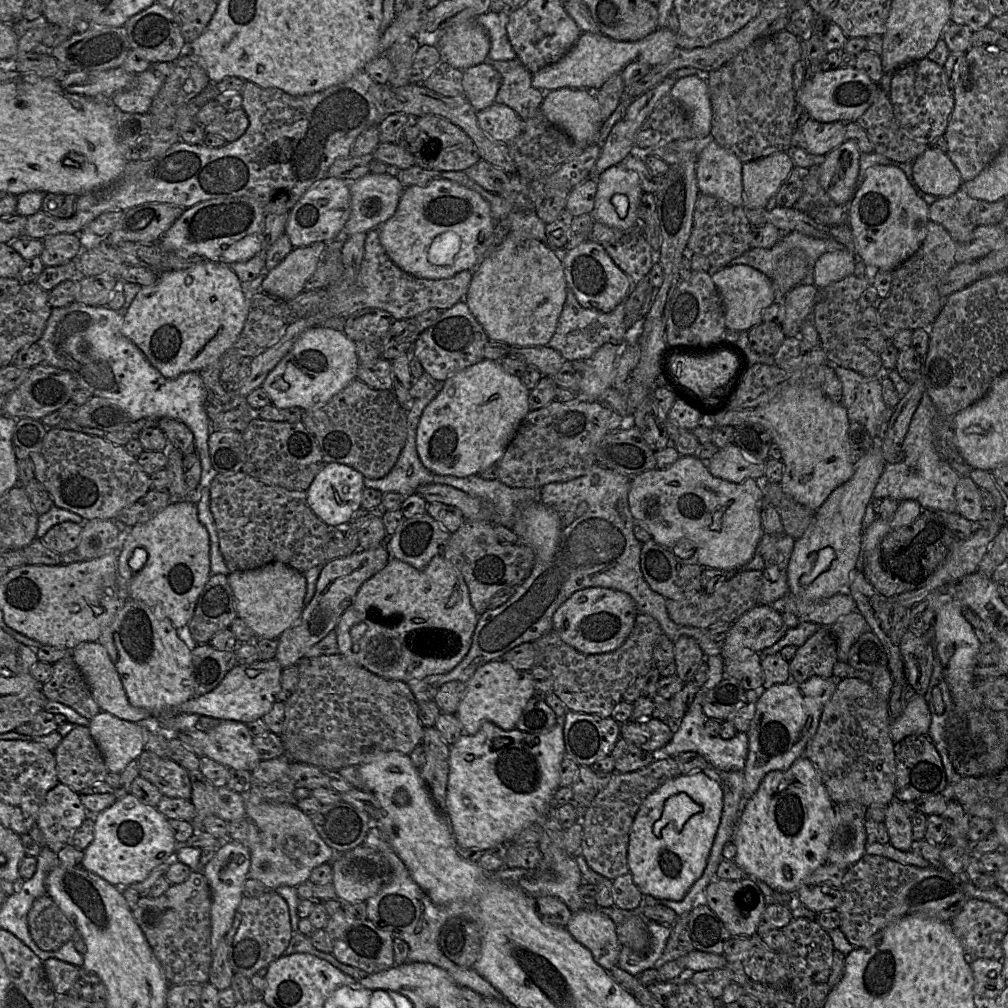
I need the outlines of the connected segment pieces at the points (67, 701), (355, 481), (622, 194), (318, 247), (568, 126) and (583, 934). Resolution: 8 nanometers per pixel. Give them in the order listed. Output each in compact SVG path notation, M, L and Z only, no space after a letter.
M72 655L52 664L51 677L41 689L49 701L64 704L89 720L101 711Z
M331 462L324 465L306 491L307 504L313 513L328 526L345 524L360 508L364 476L352 467Z
M614 165L597 177L593 217L611 228L628 230L639 224L638 208L644 193L635 171Z
M316 242L293 248L285 259L267 272L261 289L271 297L289 301L304 291L307 279L314 273L327 243Z
M564 87L549 91L540 111L578 145L598 144L601 112L598 100L588 89Z
M595 908L583 909L572 913L566 928L577 942L590 950L595 961L606 971L618 965L622 945L617 937L616 924L608 915Z

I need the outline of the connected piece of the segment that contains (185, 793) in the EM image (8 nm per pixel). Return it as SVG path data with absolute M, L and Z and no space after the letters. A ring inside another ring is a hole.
M146 750L137 759L139 776L155 785L163 796L190 800L191 782L186 769Z

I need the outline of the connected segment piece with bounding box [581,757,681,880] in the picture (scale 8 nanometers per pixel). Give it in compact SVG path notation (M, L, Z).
M674 757L653 761L636 771L614 773L607 786L597 793L591 805L583 811L581 818L581 854L592 870L610 880L630 872L627 862L629 834L640 806L649 794L680 774Z

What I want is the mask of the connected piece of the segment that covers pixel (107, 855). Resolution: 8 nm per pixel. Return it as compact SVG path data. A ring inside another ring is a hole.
M129 793L95 815L94 839L83 850L82 867L113 886L144 881L162 863L176 859L176 840L168 819L157 808L141 803Z

